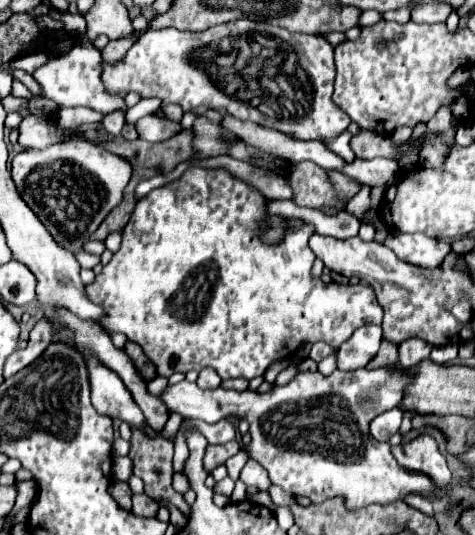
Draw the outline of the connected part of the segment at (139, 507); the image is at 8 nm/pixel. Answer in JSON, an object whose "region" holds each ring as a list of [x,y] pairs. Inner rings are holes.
{"region":[[[132,495],[132,513],[140,517],[156,517],[160,505],[152,501],[148,495]]]}

